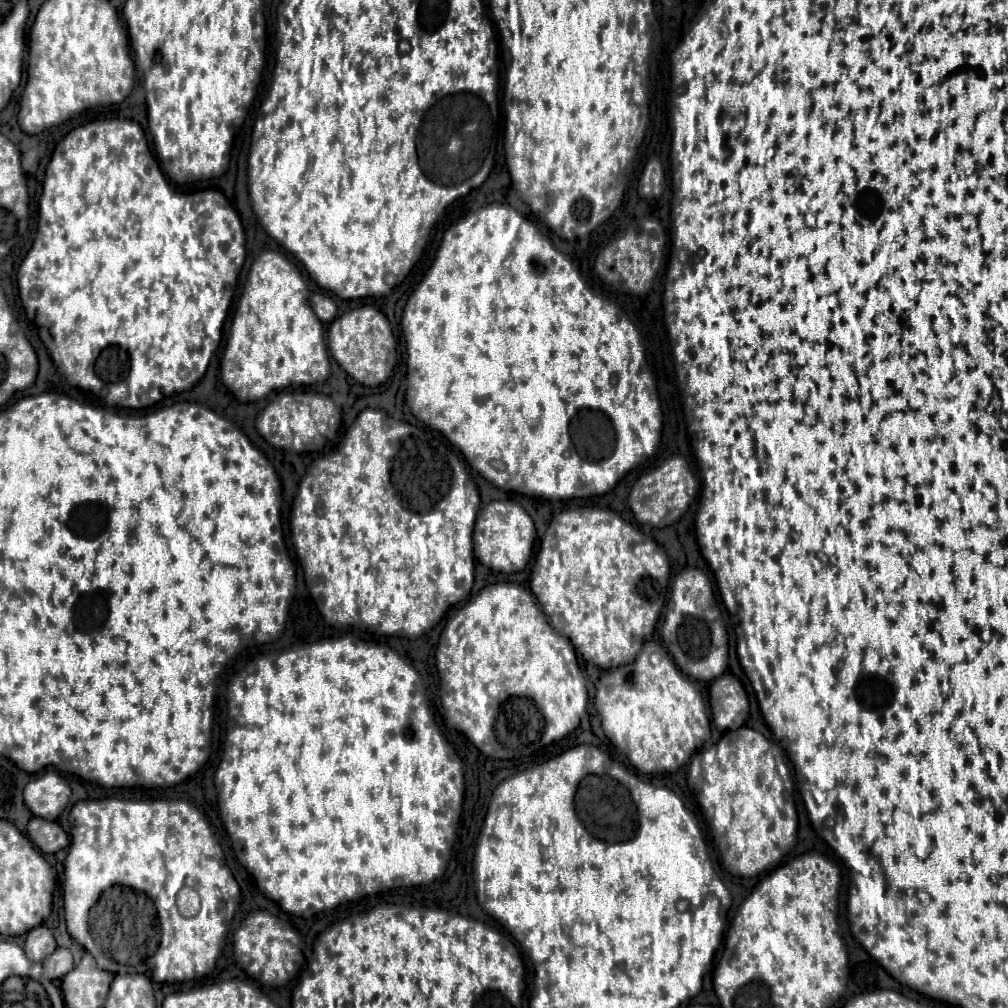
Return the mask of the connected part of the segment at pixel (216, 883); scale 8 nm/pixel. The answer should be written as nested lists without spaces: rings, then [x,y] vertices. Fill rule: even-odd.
[[[104,798],[74,804],[70,810],[70,824],[70,852],[64,862],[64,914],[70,936],[98,960],[100,968],[112,974],[148,974],[150,970],[154,982],[184,982],[210,974],[226,944],[230,924],[241,901],[241,891],[232,872],[222,862],[222,848],[202,812],[185,800],[140,802]]]

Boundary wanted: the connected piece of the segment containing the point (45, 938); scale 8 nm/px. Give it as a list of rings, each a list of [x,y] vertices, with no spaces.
[[[38,926],[38,928],[28,932],[24,950],[26,950],[26,956],[32,962],[40,962],[42,958],[50,956],[50,952],[56,950],[56,940],[54,940],[52,932],[46,926]]]

